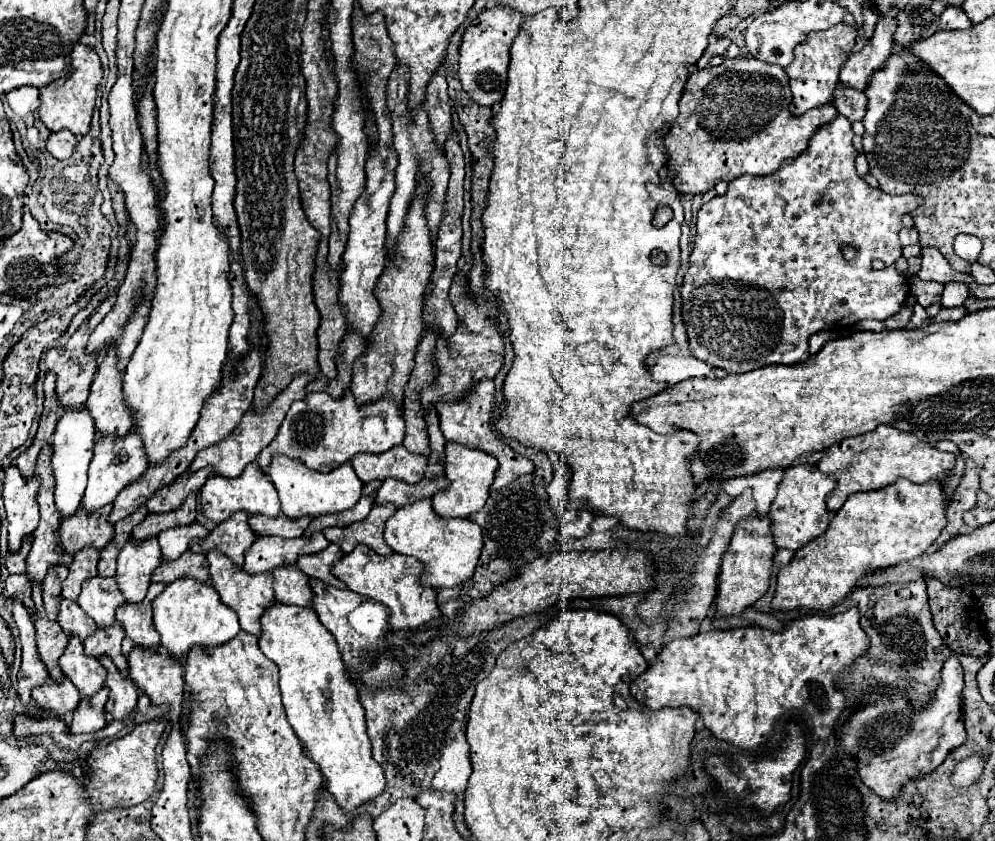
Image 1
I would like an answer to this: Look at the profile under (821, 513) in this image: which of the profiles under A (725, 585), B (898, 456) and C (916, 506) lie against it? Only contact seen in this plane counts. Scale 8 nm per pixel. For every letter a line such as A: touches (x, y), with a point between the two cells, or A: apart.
A: touches (771, 532)
B: touches (832, 490)
C: touches (817, 537)

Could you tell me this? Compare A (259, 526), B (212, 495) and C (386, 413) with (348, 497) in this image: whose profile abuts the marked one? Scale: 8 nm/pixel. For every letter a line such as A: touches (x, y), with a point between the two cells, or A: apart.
A: touches (294, 519)
B: touches (276, 492)
C: touches (305, 465)

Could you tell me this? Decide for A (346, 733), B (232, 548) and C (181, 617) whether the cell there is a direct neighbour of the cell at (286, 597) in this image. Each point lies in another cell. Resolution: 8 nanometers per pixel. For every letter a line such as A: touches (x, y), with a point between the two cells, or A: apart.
A: touches (293, 604)
B: apart
C: apart

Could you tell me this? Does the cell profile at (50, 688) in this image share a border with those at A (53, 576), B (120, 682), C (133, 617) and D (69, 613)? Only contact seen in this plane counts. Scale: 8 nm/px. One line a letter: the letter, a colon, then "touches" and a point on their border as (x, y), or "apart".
A: apart
B: apart
C: apart
D: apart

